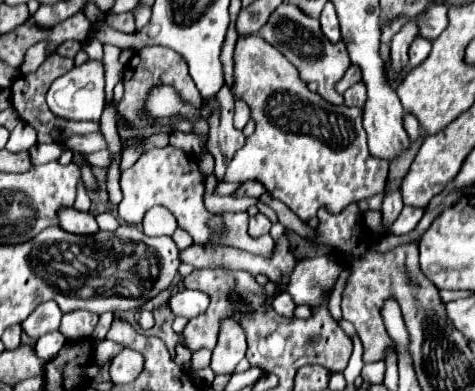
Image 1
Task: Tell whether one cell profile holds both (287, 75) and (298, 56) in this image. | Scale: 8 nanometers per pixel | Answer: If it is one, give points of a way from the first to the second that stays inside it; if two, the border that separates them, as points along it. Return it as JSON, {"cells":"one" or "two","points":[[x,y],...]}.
{"cells":"two","points":[[260,35],[263,40],[266,40],[271,46],[279,50],[297,68],[300,77],[308,84]]}

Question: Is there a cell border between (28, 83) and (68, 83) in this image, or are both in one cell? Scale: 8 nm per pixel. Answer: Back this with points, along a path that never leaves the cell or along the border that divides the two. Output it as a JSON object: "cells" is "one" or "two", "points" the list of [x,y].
{"cells":"two","points":[[74,66],[70,72],[59,76],[50,85],[46,95],[47,104],[51,112],[59,118],[64,118],[68,121],[100,123]]}

